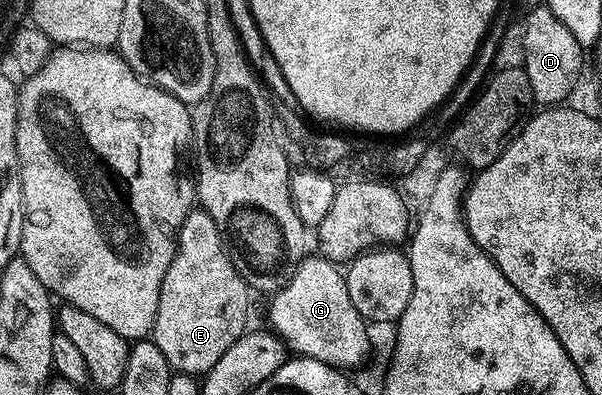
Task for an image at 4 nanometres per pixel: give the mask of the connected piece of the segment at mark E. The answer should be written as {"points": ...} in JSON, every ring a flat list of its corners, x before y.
{"points":[[203,210,189,211,177,234,177,252,159,289,157,316,151,332,153,343,159,345,174,372,204,377,213,368,215,361,219,361,219,357,223,357,223,353,227,353,227,349,235,345,237,338,246,334,249,291,251,292,250,284,235,269,233,258,229,255,227,244,215,221,211,221,209,214]]}

